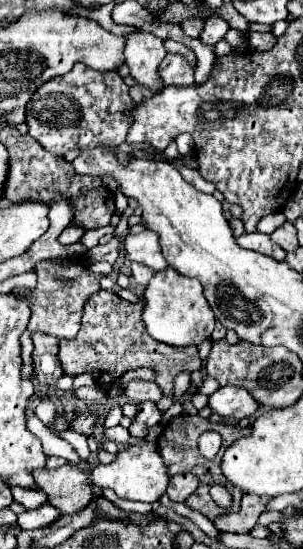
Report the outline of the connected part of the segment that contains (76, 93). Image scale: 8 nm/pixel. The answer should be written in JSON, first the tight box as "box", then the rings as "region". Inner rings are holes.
{"box":[25,64,135,156],"region":[[[75,64],[69,74],[53,78],[51,82],[43,84],[33,94],[31,102],[27,102],[27,106],[25,106],[25,124],[29,126],[29,134],[47,152],[51,152],[55,156],[65,156],[73,148],[79,148],[79,150],[89,150],[95,146],[117,148],[119,144],[125,142],[125,136],[131,128],[133,118],[127,112],[131,112],[133,106],[135,106],[135,102],[129,96],[129,86],[123,82],[123,78],[117,72],[115,74],[99,74],[83,64]]]}

